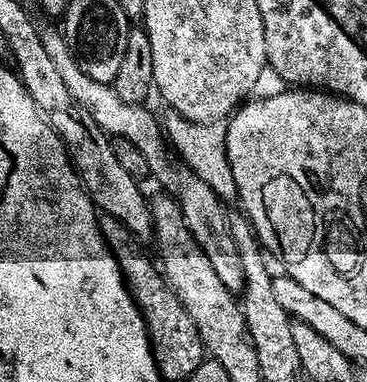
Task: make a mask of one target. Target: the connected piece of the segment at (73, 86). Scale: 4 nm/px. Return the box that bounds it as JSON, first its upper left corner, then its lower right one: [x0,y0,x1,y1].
[39,27,242,294]

